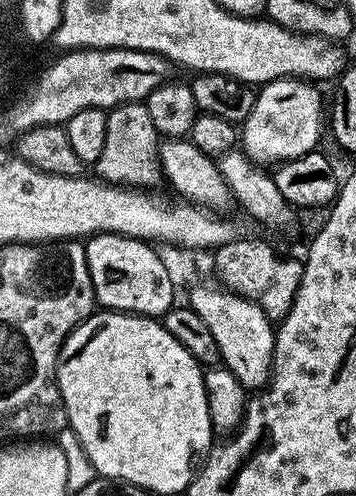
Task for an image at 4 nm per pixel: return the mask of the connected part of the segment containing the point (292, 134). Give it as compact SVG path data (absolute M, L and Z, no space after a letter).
M285 76L279 80L273 80L267 84L261 85L260 91L255 95L254 105L252 106L252 114L248 114L246 123L240 128L240 148L245 152L255 164L259 166L277 166L284 160L295 160L304 154L315 151L319 147L318 139L322 136L322 96L318 93L319 85L317 83L301 79L296 76Z

